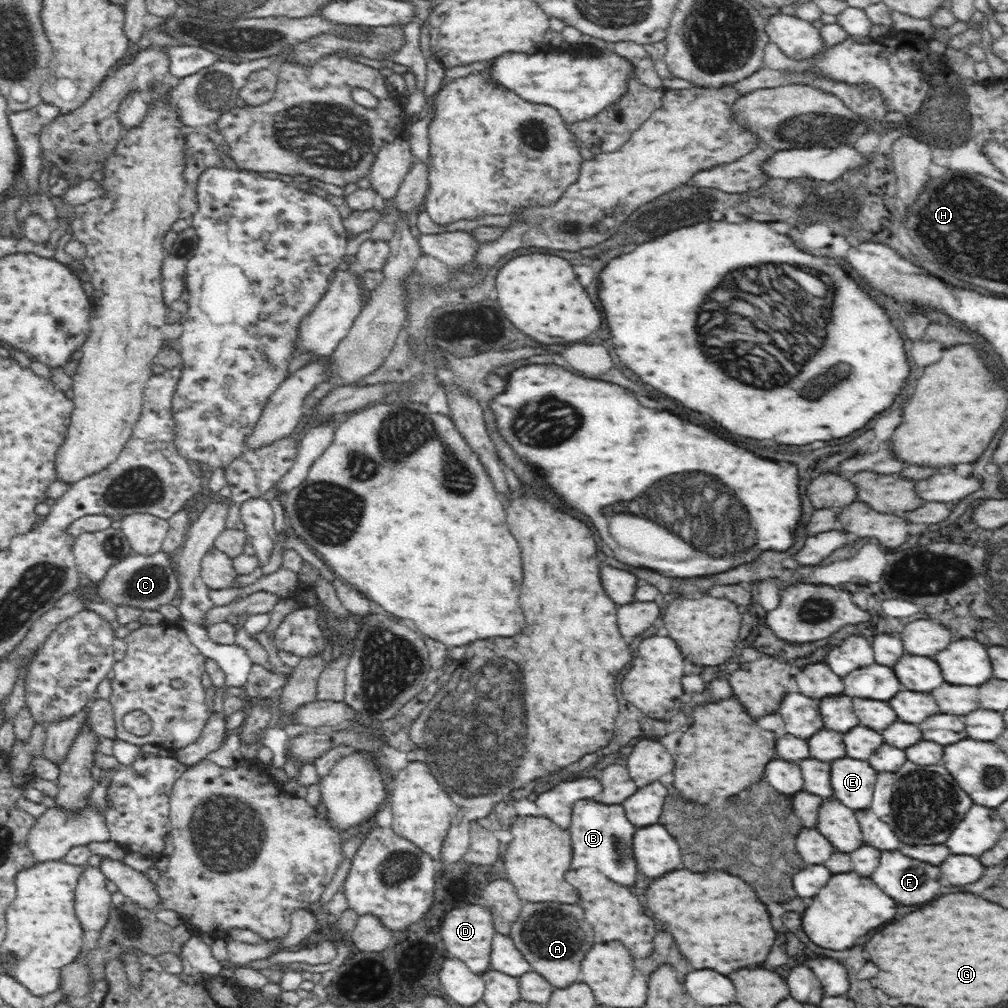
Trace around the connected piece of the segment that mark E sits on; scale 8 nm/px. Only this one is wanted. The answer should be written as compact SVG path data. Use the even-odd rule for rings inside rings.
M844 756L831 763L833 799L853 811L870 806L878 772L868 761Z

